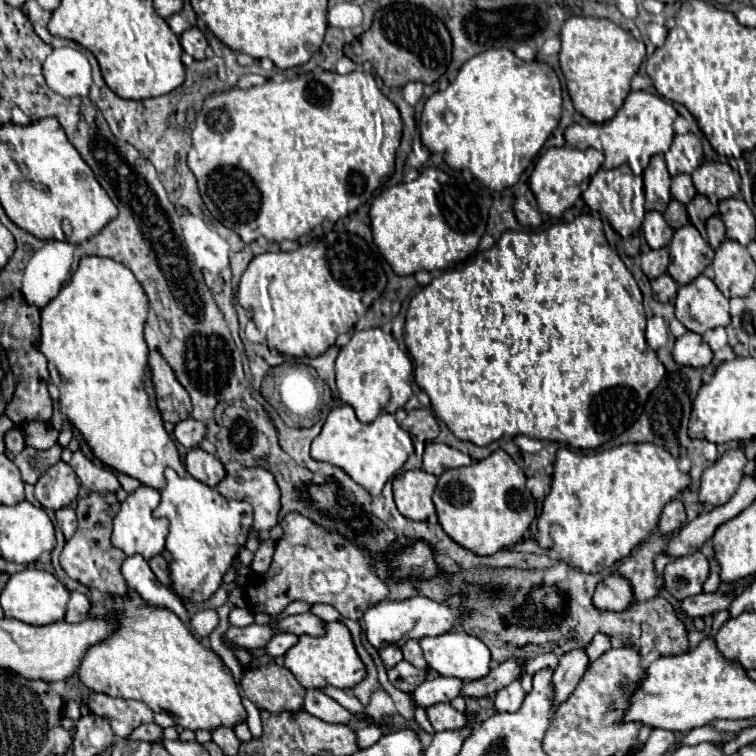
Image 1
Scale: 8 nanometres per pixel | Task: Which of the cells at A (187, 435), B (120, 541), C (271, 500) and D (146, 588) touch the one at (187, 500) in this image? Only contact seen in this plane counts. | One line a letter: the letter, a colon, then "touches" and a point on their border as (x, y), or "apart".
A: apart
B: touches (161, 518)
C: touches (239, 500)
D: touches (176, 594)

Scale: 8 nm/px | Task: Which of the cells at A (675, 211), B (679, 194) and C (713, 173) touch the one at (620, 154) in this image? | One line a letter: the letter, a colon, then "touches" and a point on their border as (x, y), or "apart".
A: apart
B: apart
C: apart

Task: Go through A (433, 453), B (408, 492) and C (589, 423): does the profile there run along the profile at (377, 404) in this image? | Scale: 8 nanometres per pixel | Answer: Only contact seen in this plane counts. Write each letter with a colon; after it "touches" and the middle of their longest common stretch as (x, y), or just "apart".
A: apart
B: apart
C: touches (412, 367)

